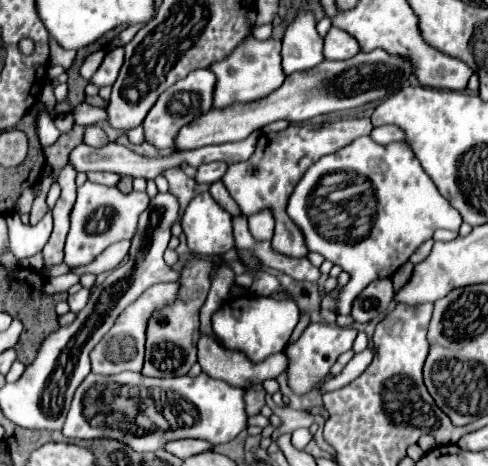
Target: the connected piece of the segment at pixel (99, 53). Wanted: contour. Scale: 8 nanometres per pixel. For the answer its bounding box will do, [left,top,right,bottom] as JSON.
[80,48,106,80]

